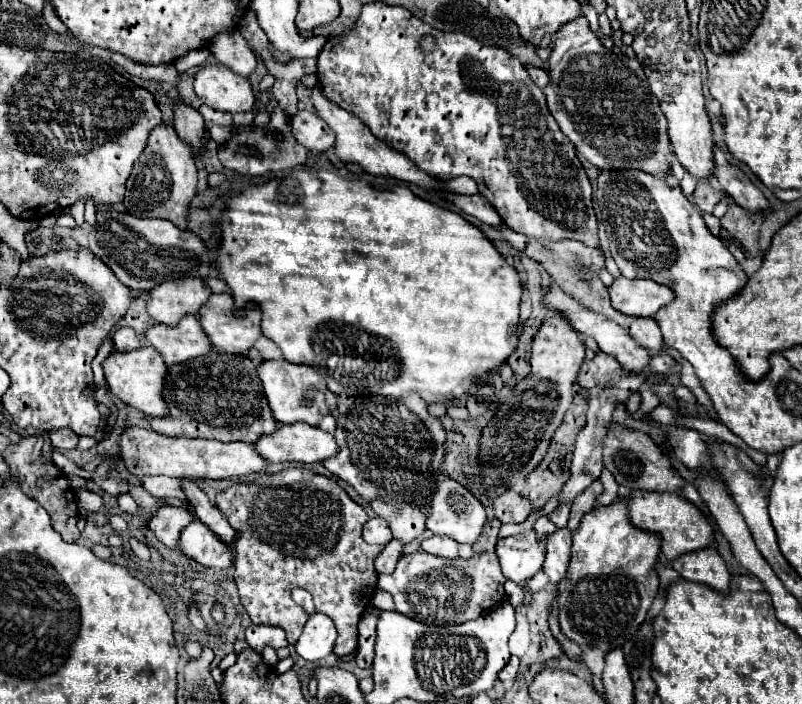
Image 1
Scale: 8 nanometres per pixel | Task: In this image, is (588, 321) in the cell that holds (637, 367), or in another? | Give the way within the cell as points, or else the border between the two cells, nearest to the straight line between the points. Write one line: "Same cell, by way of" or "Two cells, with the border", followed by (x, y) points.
Same cell, by way of (613, 341)

